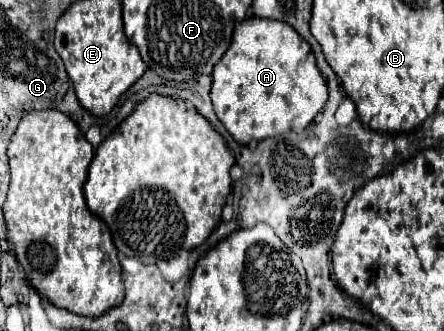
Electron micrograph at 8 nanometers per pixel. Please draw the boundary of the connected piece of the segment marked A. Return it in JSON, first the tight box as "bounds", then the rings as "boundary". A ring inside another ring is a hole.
{"bounds":[210,17,328,145],"boundary":[[[248,17],[236,25],[232,43],[224,53],[224,59],[220,59],[220,63],[216,63],[212,71],[210,99],[218,119],[224,123],[228,133],[238,143],[246,145],[252,139],[262,141],[266,137],[282,135],[288,131],[304,131],[314,121],[316,113],[324,107],[328,99],[328,87],[316,67],[316,59],[310,45],[300,39],[298,31],[292,25],[274,19]]]}

